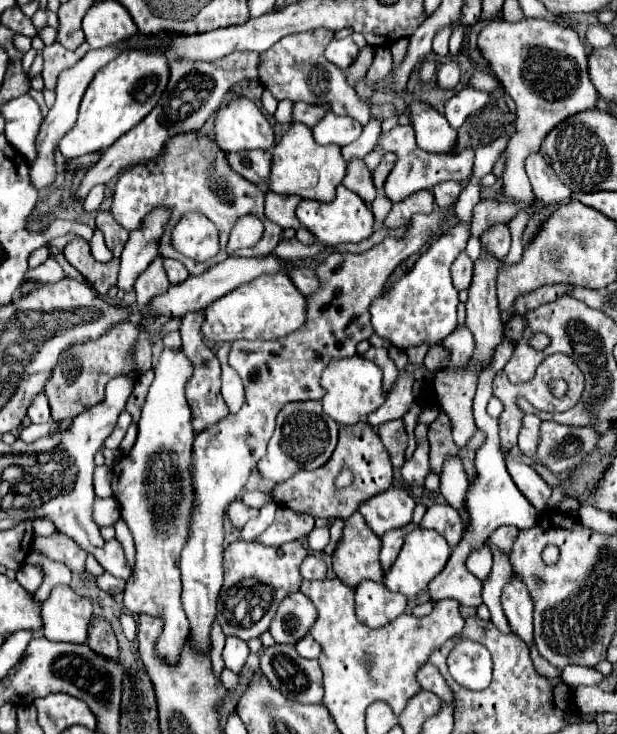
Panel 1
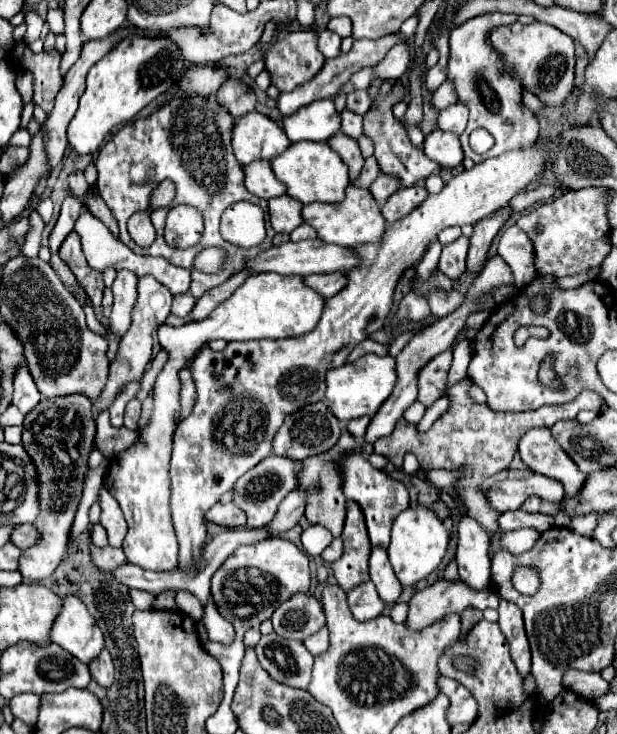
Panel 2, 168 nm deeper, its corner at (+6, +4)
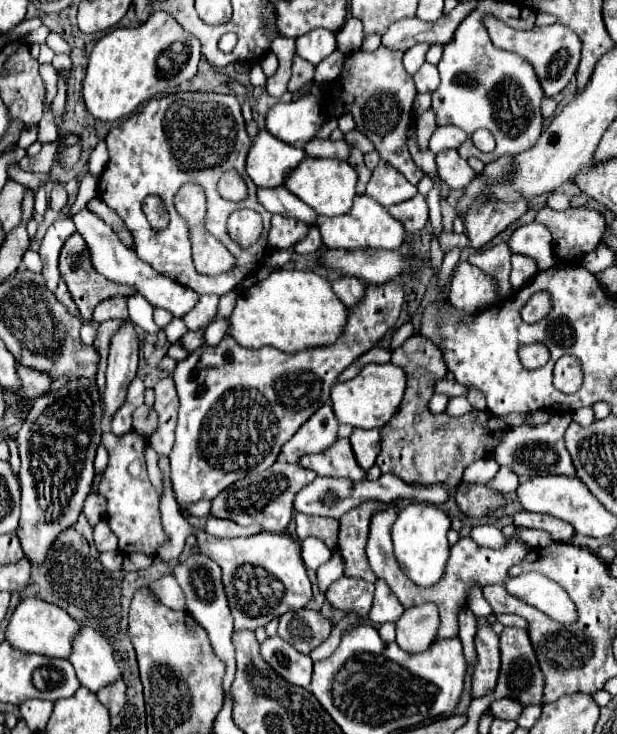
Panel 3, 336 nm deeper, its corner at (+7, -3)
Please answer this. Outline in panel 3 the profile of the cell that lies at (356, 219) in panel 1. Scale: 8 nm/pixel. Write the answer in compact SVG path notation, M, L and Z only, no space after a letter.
M358 195L354 199L354 207L350 213L342 217L318 217L318 229L322 233L322 241L330 249L354 251L354 249L398 249L404 239L406 231L398 219L394 219L378 201L370 199L368 195Z

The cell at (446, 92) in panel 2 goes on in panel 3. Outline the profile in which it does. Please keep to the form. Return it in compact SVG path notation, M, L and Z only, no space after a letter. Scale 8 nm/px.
M424 111L422 115L418 115L416 119L416 145L420 151L428 149L428 141L430 141L430 135L434 133L436 129L436 115L434 111Z

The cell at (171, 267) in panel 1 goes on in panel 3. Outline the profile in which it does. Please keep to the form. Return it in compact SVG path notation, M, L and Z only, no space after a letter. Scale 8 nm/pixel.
M82 209L72 217L72 221L76 225L76 231L86 239L88 249L94 259L94 267L98 273L102 273L108 279L114 279L116 283L126 283L126 285L136 287L136 291L140 295L144 295L154 307L168 309L174 317L184 317L186 313L190 313L196 307L200 295L194 295L194 291L190 291L190 287L182 287L180 283L174 283L174 279L158 275L148 263L142 263L142 259L138 259L136 251L124 247L122 241L118 239L118 235L96 213L92 213L90 209Z

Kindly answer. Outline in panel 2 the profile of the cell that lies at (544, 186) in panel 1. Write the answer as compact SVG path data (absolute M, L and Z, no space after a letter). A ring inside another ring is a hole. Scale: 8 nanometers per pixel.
M501 12L483 14L457 26L449 38L449 46L451 46L449 78L455 82L459 100L469 106L469 122L461 136L461 146L463 146L465 158L471 158L473 162L483 162L487 158L499 156L503 152L511 152L515 148L527 148L527 144L535 144L535 138L539 136L537 118L521 104L523 88L519 80L503 68L499 54L491 48L489 42L485 42L485 34L489 30L501 24L511 24L513 20L517 20L515 14L501 14ZM475 128L485 128L495 138L495 146L485 154L475 154L469 148L469 134Z

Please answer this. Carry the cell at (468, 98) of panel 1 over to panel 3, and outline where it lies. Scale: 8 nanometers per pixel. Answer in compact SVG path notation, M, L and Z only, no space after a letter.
M438 127L430 139L430 151L438 155L448 149L458 149L466 139L468 135L458 127Z

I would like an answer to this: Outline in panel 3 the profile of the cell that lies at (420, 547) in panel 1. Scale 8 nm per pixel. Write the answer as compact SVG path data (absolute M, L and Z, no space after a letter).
M410 503L408 507L398 511L398 517L390 531L394 555L402 573L418 587L432 587L442 579L446 561L450 557L450 545L446 539L450 523L450 517L442 509L438 509L438 505L430 503Z

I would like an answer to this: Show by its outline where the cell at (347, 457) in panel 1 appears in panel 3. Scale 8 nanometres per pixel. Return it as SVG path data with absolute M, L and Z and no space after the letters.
M296 512L295 521L296 535L300 541L306 537L318 537L326 543L326 547L330 547L330 551L336 549L336 539L338 539L338 521L336 519Z

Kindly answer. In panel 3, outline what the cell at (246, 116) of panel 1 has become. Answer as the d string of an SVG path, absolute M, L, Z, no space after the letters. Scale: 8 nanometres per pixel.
M262 129L252 141L246 171L258 187L282 187L292 167L298 167L304 157L304 149L282 143Z

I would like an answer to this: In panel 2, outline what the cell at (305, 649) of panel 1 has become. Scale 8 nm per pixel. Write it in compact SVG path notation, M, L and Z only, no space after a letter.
M323 626L319 632L315 632L313 636L309 636L307 640L303 640L303 644L309 648L309 652L311 652L313 656L325 652L327 646L329 646L329 632L327 632L327 628Z

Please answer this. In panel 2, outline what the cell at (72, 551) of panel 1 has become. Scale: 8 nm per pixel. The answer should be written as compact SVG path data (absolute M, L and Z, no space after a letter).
M33 524L15 526L15 530L11 532L11 542L15 542L21 550L31 548L31 546L39 544L39 530Z

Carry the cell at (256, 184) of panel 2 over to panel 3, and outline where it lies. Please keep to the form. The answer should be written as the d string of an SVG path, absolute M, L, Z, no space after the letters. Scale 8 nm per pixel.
M286 187L276 189L258 189L258 201L266 207L266 211L282 217L294 217L308 225L316 225L318 213L302 203L296 195L292 195Z

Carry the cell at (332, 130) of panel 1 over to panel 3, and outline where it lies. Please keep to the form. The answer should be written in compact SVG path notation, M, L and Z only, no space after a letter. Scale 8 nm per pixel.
M304 95L298 101L276 103L266 113L266 131L290 145L304 145L318 133L324 123L322 101L314 95Z

